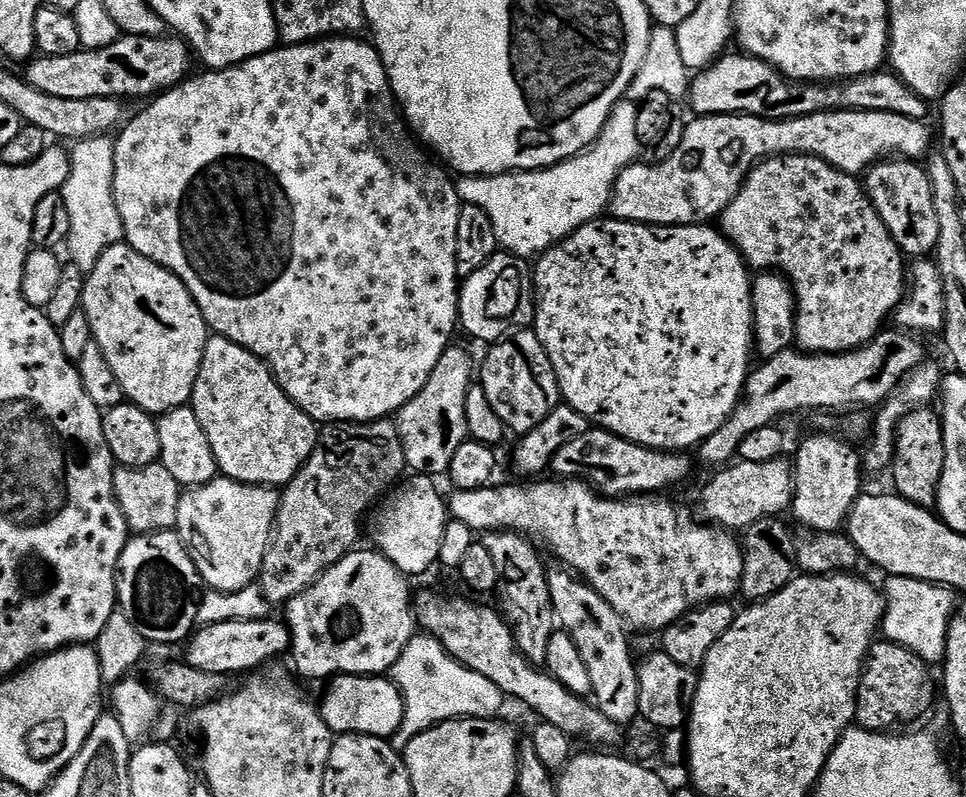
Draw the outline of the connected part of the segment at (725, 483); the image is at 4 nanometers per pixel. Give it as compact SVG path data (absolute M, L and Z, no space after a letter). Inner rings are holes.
M781 458L774 462L746 462L740 460L731 466L725 466L715 473L716 476L704 488L704 512L713 525L729 530L747 530L756 522L762 522L762 518L771 516L783 517L791 509L792 495L796 492L796 478L791 463Z

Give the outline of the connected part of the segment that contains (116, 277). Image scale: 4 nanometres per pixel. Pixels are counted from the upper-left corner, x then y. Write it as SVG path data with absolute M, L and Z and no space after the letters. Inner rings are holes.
M121 242L110 246L102 254L102 258L98 258L94 270L87 273L84 281L82 311L86 314L86 318L90 318L94 343L102 350L102 354L106 354L106 362L110 362L110 370L114 370L118 382L122 382L122 390L127 403L137 404L144 412L150 412L153 417L159 418L170 410L185 407L191 401L192 391L198 378L198 370L202 366L202 358L206 350L210 329L208 323L204 321L202 310L194 302L190 290L173 272L167 272L161 264L155 264L150 258L138 254L133 248L128 247L127 243Z

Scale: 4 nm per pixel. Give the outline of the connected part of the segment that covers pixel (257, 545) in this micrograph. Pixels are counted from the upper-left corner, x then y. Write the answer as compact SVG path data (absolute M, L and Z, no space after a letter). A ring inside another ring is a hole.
M223 474L181 495L175 531L187 546L201 581L211 591L237 592L257 583L260 571L264 568L264 555L272 547L281 503L282 496L277 489L263 488L260 484L243 484Z

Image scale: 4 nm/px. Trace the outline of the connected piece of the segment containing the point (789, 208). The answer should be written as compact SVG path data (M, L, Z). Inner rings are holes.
M774 156L760 161L752 173L748 176L747 182L740 187L740 192L730 202L730 206L718 218L719 231L731 242L744 258L744 263L749 269L765 272L779 272L787 276L796 291L796 344L806 352L825 352L826 354L838 354L839 352L852 352L855 348L862 348L871 344L880 335L884 324L889 323L890 317L895 313L900 301L906 295L906 257L896 244L890 230L886 228L868 189L857 177L848 172L838 170L830 162L826 162L817 156Z

